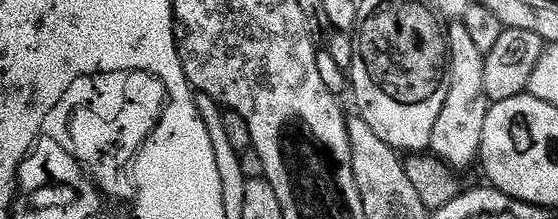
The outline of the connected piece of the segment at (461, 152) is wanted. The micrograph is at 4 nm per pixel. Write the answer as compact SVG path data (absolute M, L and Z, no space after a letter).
M453 19L447 25L447 84L443 107L439 107L439 115L435 115L435 127L431 127L431 139L428 148L432 156L445 162L450 169L462 171L469 164L476 162L481 148L483 135L483 119L487 119L487 111L491 104L488 95L483 91L482 51L475 47L470 32L461 19Z

